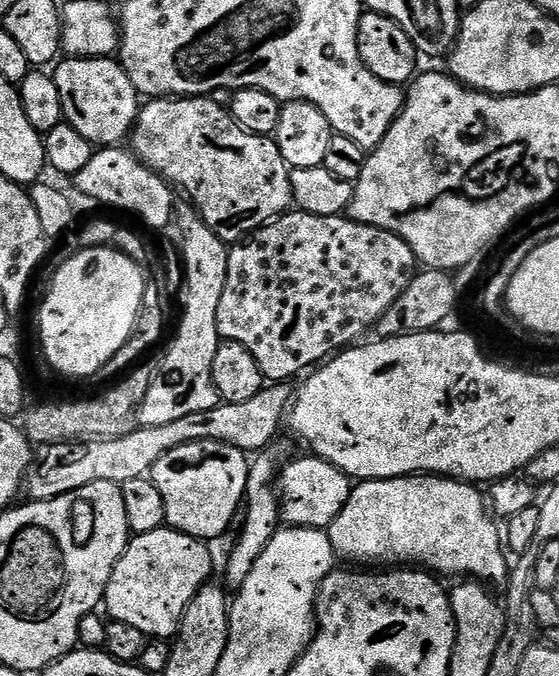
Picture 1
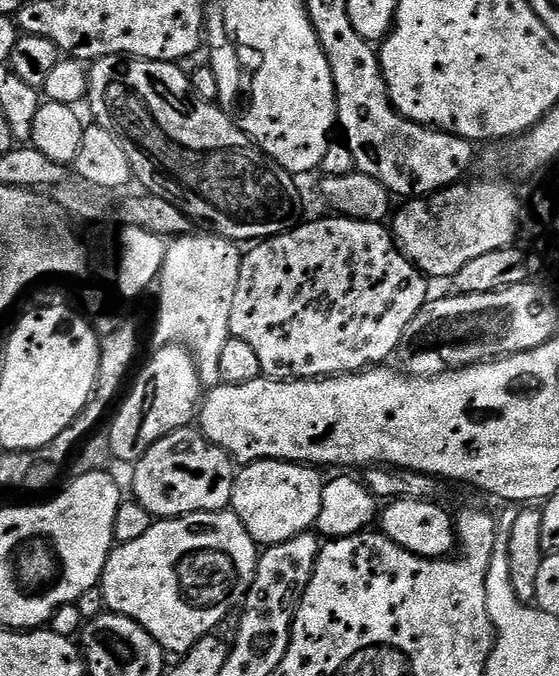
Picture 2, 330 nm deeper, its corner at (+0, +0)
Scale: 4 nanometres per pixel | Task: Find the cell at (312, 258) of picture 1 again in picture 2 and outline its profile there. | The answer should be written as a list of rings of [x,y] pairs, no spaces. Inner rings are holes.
[[[328,214],[325,220],[312,220],[309,224],[297,223],[281,236],[270,236],[251,245],[243,253],[238,274],[238,290],[234,290],[234,307],[230,310],[231,339],[248,343],[258,357],[261,373],[270,380],[314,380],[325,376],[346,376],[353,372],[363,372],[369,366],[380,366],[396,347],[404,344],[406,326],[414,322],[414,314],[428,303],[429,281],[419,272],[396,245],[396,238],[383,223],[375,224],[369,220],[352,220],[349,216]]]

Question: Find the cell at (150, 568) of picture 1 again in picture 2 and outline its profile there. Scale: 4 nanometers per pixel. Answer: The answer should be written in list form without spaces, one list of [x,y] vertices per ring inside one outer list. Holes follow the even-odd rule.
[[[230,510],[192,512],[188,516],[157,519],[150,526],[150,530],[146,530],[146,534],[142,534],[142,538],[113,547],[112,553],[108,555],[108,561],[104,567],[104,575],[101,576],[98,587],[104,594],[104,607],[109,613],[125,616],[134,622],[138,622],[138,626],[145,628],[154,638],[154,642],[158,642],[158,646],[162,646],[162,650],[169,657],[179,658],[185,656],[192,649],[194,642],[198,642],[204,636],[213,635],[219,629],[216,627],[227,618],[228,612],[234,611],[233,613],[235,613],[243,605],[244,599],[248,596],[250,586],[254,582],[254,574],[256,573],[258,561],[260,561],[260,552],[258,551],[256,541],[250,538],[246,526],[242,526],[242,522],[233,512]]]

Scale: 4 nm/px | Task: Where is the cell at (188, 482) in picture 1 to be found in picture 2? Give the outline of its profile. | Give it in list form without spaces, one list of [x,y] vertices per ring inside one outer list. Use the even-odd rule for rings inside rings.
[[[192,426],[174,430],[166,434],[166,438],[158,438],[158,442],[146,450],[144,457],[136,461],[131,472],[131,495],[139,504],[146,506],[153,518],[219,512],[232,503],[232,457],[217,444],[211,444],[204,438],[203,432]]]

